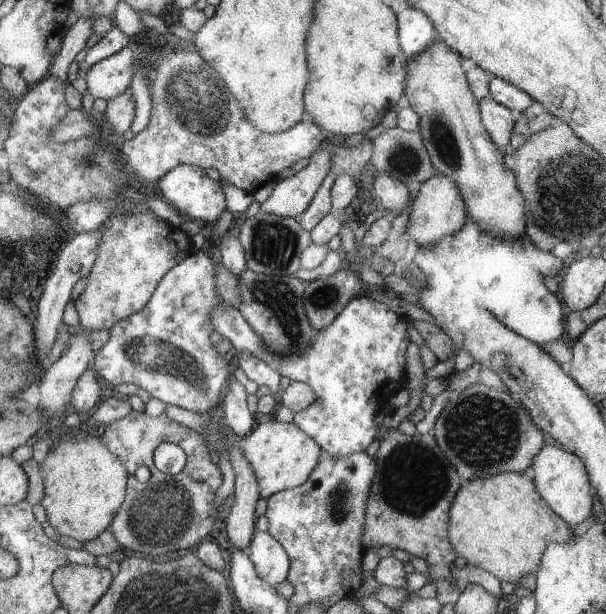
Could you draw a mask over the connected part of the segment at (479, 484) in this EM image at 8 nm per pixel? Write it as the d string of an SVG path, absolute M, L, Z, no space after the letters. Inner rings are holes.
M505 472L496 476L469 480L458 491L450 511L450 538L461 556L467 560L467 566L479 566L517 587L523 575L540 571L544 551L549 544L570 544L576 539L572 527L545 501L537 489L532 474Z

